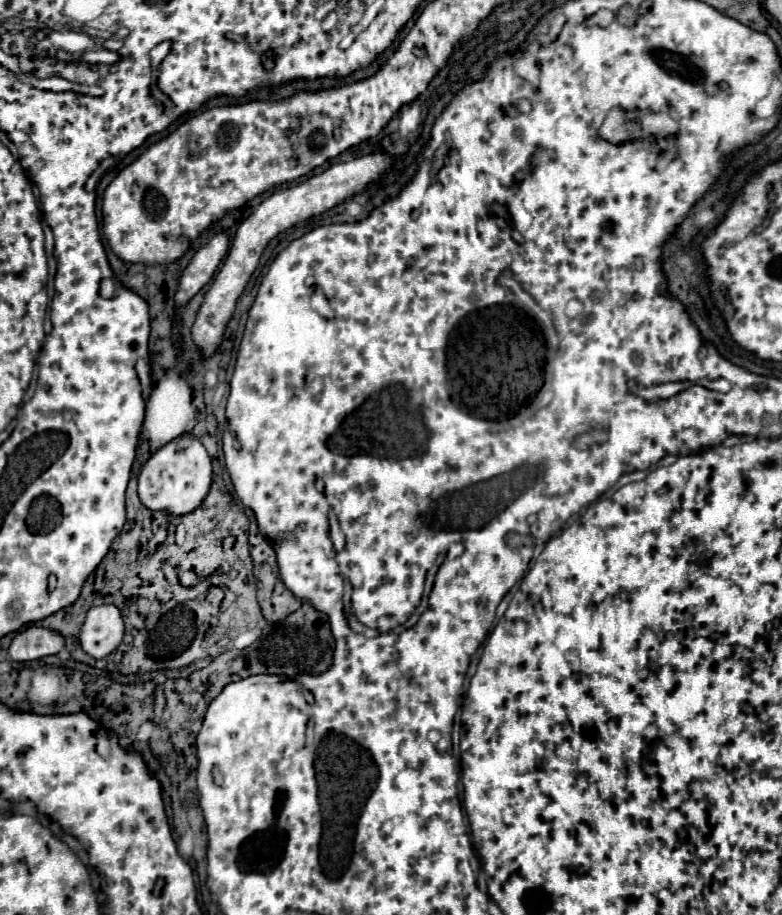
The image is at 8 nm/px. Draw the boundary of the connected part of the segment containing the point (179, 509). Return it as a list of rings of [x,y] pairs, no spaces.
[[[182,434],[174,442],[160,448],[144,466],[138,478],[138,494],[148,510],[184,516],[202,506],[212,484],[212,458],[202,442],[192,434]]]

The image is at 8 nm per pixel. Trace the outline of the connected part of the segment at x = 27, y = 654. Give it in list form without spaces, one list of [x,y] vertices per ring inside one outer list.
[[[28,626],[24,632],[18,632],[8,648],[8,654],[16,662],[30,662],[50,654],[58,654],[64,648],[62,636],[44,626]]]

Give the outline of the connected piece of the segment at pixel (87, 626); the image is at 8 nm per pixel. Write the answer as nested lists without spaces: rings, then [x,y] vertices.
[[[96,606],[86,614],[80,630],[82,650],[94,658],[104,658],[118,648],[124,636],[122,616],[116,606]]]

